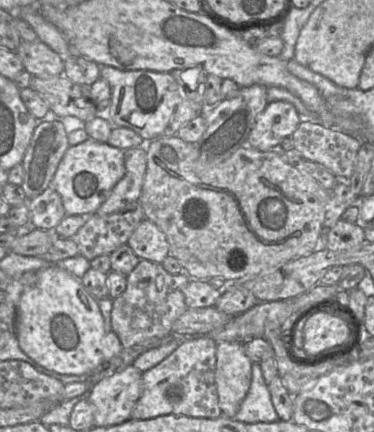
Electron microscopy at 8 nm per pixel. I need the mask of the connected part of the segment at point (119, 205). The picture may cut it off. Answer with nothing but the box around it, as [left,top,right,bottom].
[95,147,147,216]

